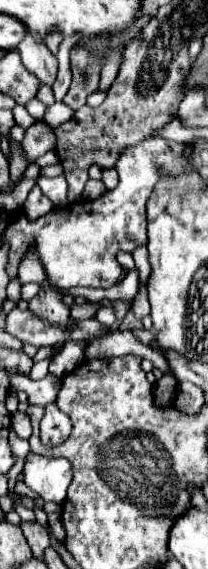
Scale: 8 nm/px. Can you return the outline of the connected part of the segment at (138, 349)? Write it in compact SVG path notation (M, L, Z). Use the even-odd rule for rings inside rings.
M116 329L116 331L110 331L94 341L88 343L86 347L86 359L96 359L96 357L112 357L112 355L128 355L128 353L134 353L134 355L144 355L146 359L150 359L154 363L156 369L160 369L164 375L170 373L170 365L166 361L166 357L156 351L156 349L150 349L146 345L142 345L132 331L122 331L122 329Z

